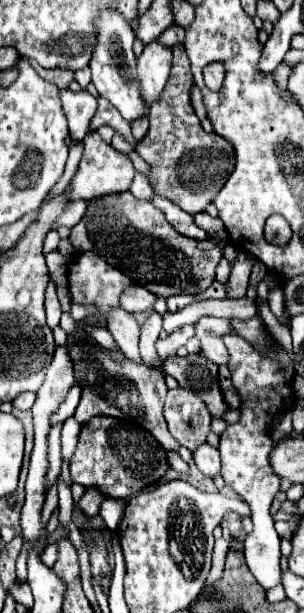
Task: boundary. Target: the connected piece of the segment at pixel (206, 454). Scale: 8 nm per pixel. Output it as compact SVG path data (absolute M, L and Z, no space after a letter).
M203 444L203 446L199 446L199 450L193 454L193 458L195 458L197 468L199 468L205 476L213 478L213 476L219 474L221 462L219 462L219 450L217 450L217 448L213 448L213 446L209 446L209 444Z

